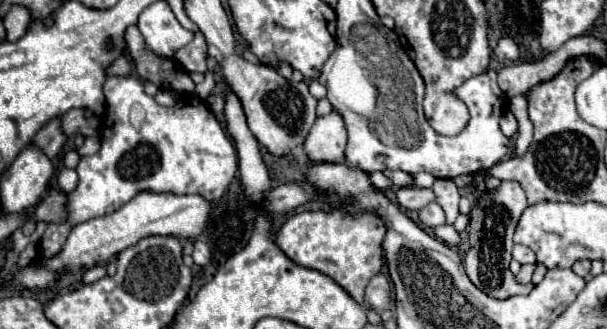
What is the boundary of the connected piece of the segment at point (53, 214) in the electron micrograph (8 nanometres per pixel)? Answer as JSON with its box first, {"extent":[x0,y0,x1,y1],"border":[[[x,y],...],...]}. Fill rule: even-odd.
{"extent":[34,189,66,223],"border":[[[52,189],[48,193],[46,199],[42,199],[42,203],[36,207],[34,211],[34,219],[36,221],[48,221],[48,223],[58,223],[64,217],[64,203],[66,203],[66,195],[58,193],[56,189]]]}

